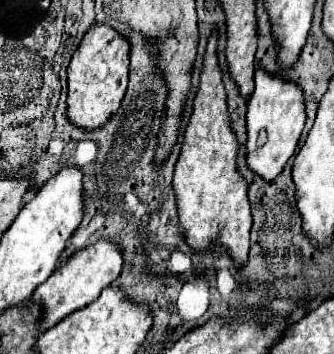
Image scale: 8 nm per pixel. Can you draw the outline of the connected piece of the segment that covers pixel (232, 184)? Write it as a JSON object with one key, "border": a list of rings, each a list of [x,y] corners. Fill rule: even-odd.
{"border":[[[217,30],[211,32],[205,54],[203,70],[197,94],[193,98],[193,110],[189,124],[183,134],[181,154],[173,172],[173,188],[179,202],[181,232],[187,244],[201,252],[213,244],[227,246],[233,256],[233,266],[243,268],[249,252],[249,198],[247,180],[237,170],[237,136],[231,128],[231,118],[227,114],[227,94],[223,84],[223,74],[217,60]],[[213,238],[213,240],[211,240]]]}

